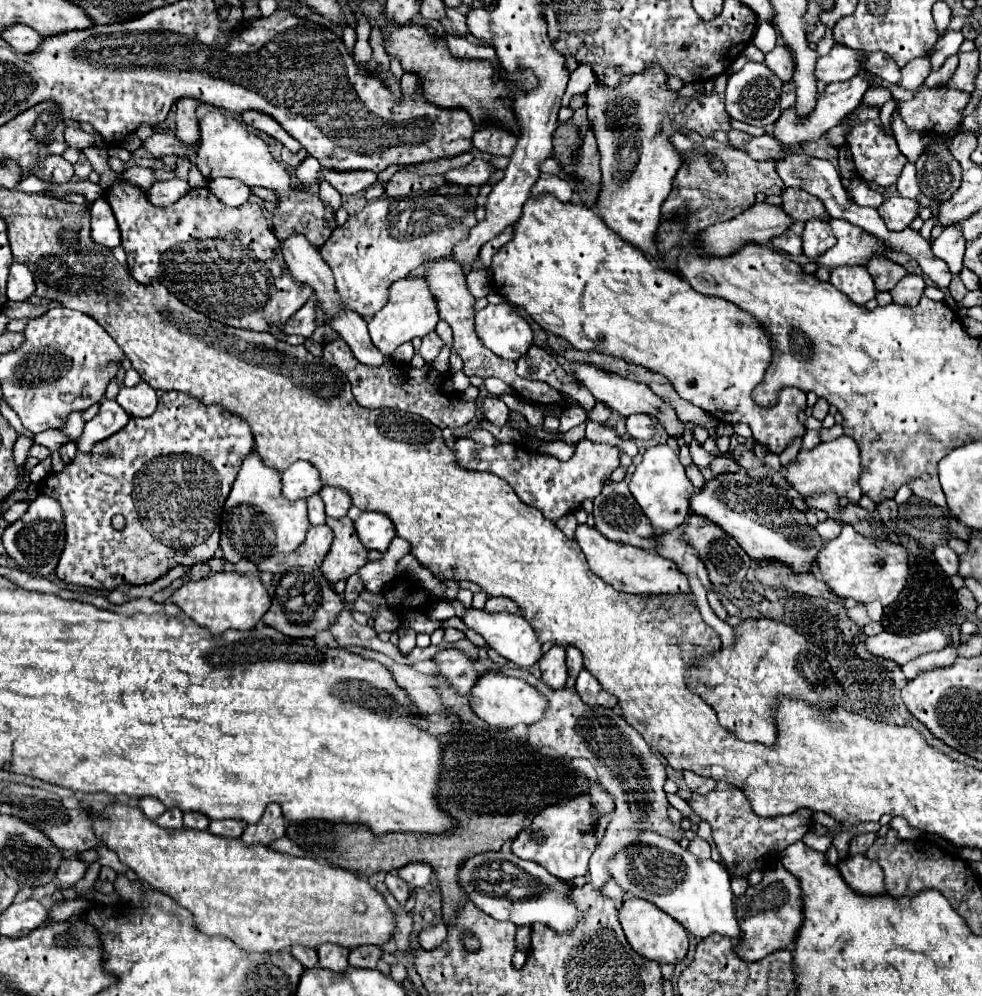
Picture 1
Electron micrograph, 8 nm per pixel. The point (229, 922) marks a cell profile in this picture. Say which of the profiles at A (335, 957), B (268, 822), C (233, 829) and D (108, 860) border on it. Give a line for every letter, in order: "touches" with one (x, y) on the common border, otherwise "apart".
A: touches (334, 944)
B: touches (253, 844)
C: touches (222, 836)
D: touches (116, 854)

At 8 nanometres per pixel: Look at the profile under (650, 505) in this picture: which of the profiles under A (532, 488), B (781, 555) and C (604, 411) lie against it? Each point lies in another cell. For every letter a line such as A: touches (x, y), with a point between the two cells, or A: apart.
A: apart
B: touches (689, 503)
C: apart

